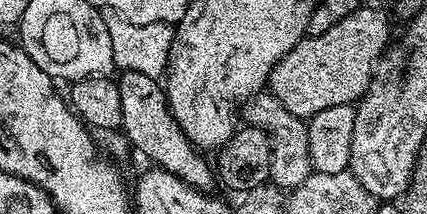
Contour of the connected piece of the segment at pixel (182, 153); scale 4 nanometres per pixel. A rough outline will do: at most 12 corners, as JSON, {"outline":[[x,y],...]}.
{"outline":[[143,73],[116,80],[120,130],[134,152],[197,191],[214,168]]}

